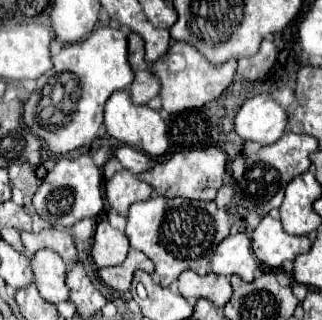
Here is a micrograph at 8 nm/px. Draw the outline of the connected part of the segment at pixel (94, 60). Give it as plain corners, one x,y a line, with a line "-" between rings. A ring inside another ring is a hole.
110,25
98,27
86,39
74,45
66,45
54,59
54,71
64,73
64,85
52,93
32,93
24,103
24,125
40,137
50,153
66,155
74,149
90,145
102,125
104,103
114,91
124,91
132,85
134,73
128,65
128,43
120,29
-
58,95
58,97
56,97

